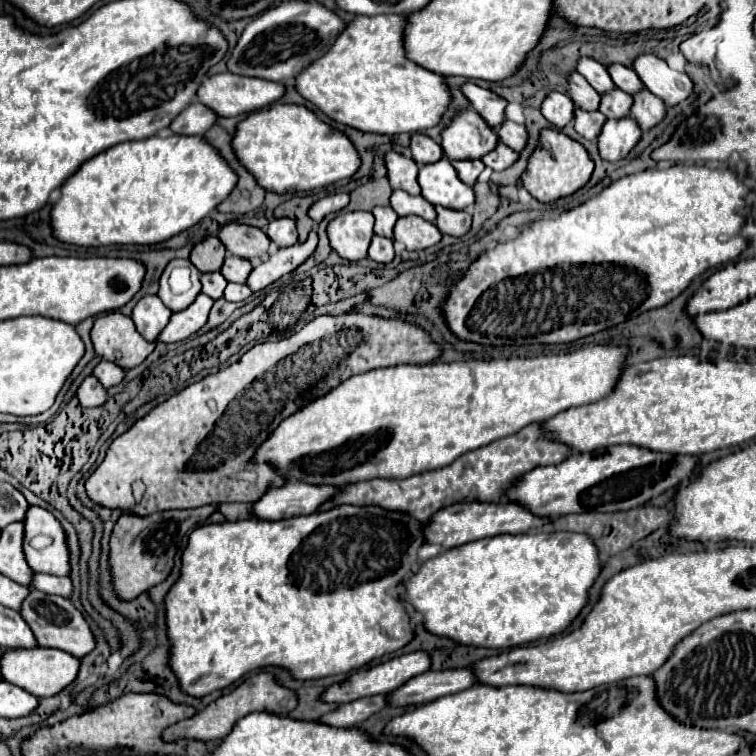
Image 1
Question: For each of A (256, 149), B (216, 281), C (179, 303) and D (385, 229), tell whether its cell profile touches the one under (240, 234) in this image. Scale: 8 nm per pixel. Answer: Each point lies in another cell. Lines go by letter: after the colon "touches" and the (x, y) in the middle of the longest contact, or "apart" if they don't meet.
A: apart
B: apart
C: apart
D: apart

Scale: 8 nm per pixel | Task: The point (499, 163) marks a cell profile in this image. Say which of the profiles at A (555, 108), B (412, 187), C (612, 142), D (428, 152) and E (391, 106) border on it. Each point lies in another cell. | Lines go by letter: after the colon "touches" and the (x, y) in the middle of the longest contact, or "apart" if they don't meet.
A: apart
B: apart
C: apart
D: apart
E: apart

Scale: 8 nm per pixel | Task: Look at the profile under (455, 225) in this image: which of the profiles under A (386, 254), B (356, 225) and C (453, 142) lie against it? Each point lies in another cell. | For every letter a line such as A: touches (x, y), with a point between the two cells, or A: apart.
A: apart
B: apart
C: apart

